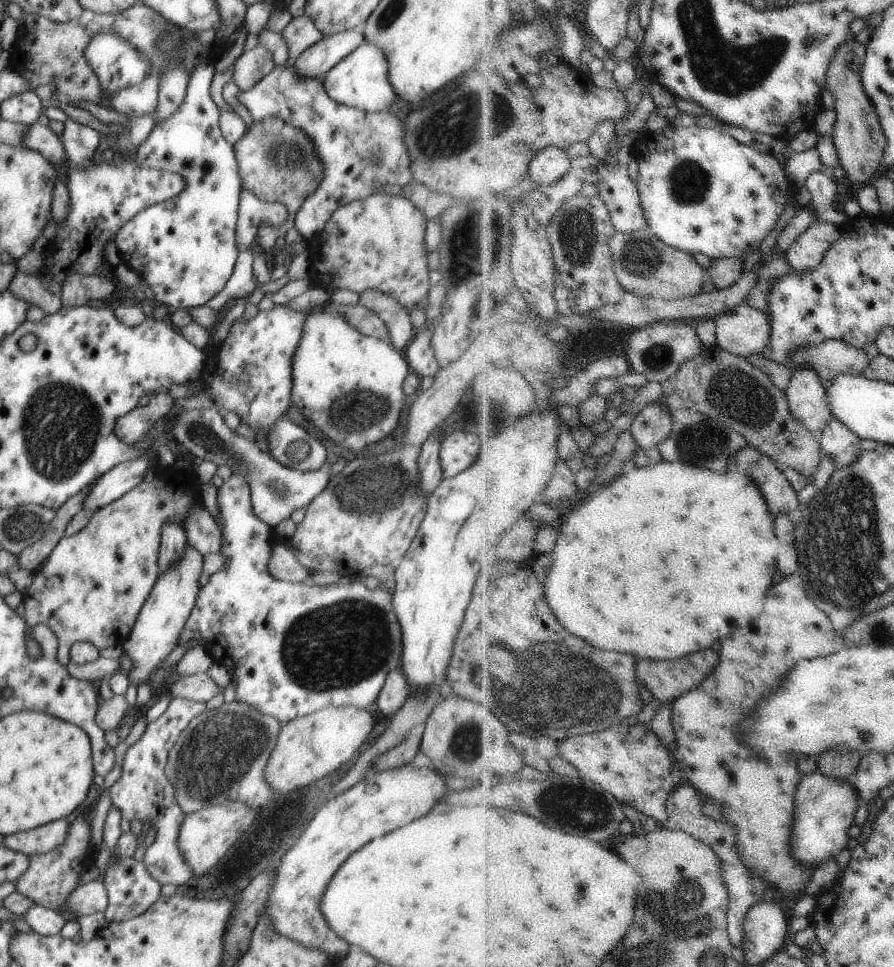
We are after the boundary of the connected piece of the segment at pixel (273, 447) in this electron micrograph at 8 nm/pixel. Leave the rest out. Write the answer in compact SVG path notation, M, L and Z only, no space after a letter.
M286 416L277 421L267 440L269 456L284 467L306 473L323 469L327 462L326 448L316 438L312 438L304 428L292 424Z

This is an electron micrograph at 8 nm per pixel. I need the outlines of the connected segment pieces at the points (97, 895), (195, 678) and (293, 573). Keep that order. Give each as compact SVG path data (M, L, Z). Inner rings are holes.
M100 880L90 881L79 885L70 895L67 901L68 909L74 915L92 915L97 912L105 912L108 905L107 891Z
M207 673L181 677L172 685L172 696L183 697L198 703L208 703L217 695L219 688Z
M272 544L267 570L273 578L291 584L302 583L309 578L307 570L298 563L287 544Z

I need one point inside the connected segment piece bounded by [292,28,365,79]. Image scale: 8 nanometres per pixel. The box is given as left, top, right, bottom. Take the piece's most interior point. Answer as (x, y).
(316, 62)

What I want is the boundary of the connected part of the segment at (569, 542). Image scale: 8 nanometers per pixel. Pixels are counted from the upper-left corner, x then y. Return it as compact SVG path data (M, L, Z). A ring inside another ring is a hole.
M665 462L653 468L638 468L632 475L623 475L618 481L594 493L587 501L578 506L570 515L570 520L560 528L555 562L551 566L552 572L546 582L546 599L554 610L560 622L576 636L582 636L592 646L602 650L616 650L616 652L630 652L636 654L640 660L678 661L685 657L712 648L718 640L728 638L734 630L750 624L754 618L759 618L766 607L766 596L772 591L774 578L778 574L778 554L782 542L778 540L776 522L763 496L762 490L756 482L742 468L718 474L712 470L696 468L690 464L674 464Z

